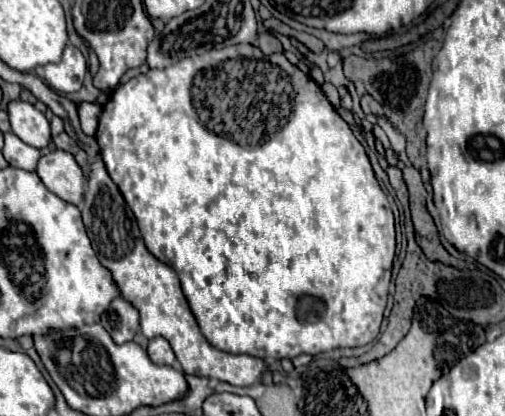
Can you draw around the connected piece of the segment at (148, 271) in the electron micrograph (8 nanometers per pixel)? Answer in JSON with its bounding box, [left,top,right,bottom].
[81,155,265,385]

